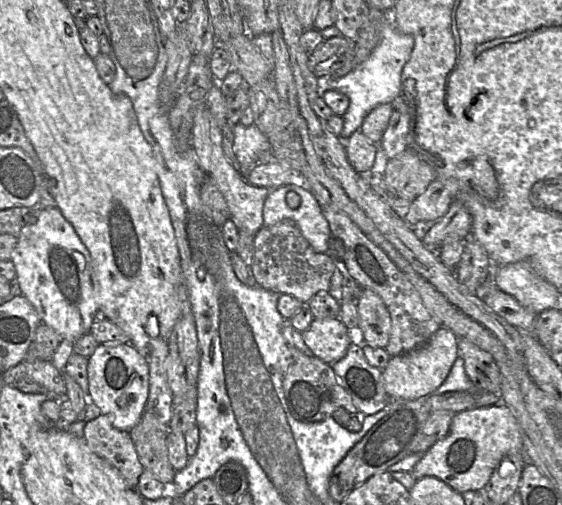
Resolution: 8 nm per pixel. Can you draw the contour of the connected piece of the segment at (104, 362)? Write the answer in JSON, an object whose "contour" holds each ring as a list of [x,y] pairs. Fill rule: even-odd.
{"contour":[[[130,343],[99,345],[87,365],[88,389],[93,403],[120,430],[130,431],[141,419],[149,395],[147,356]]]}

